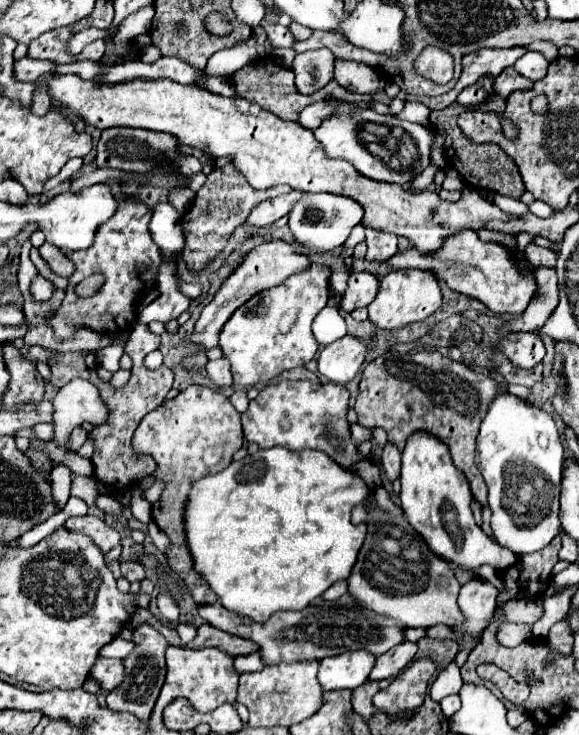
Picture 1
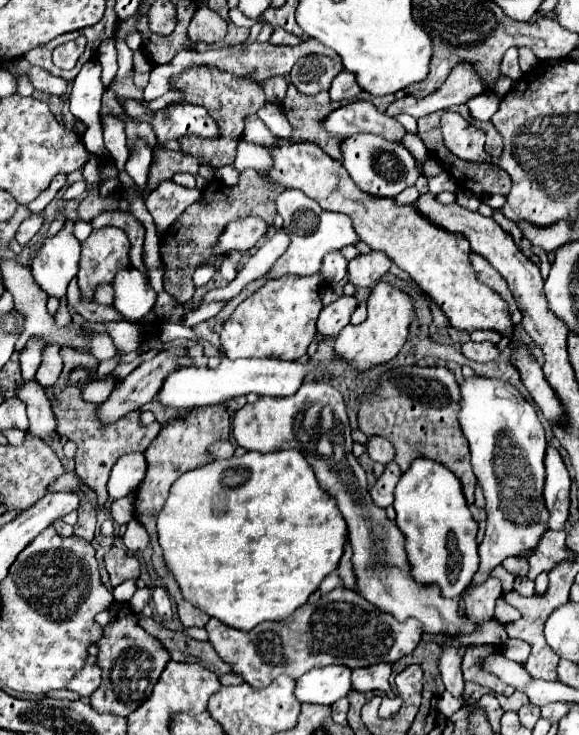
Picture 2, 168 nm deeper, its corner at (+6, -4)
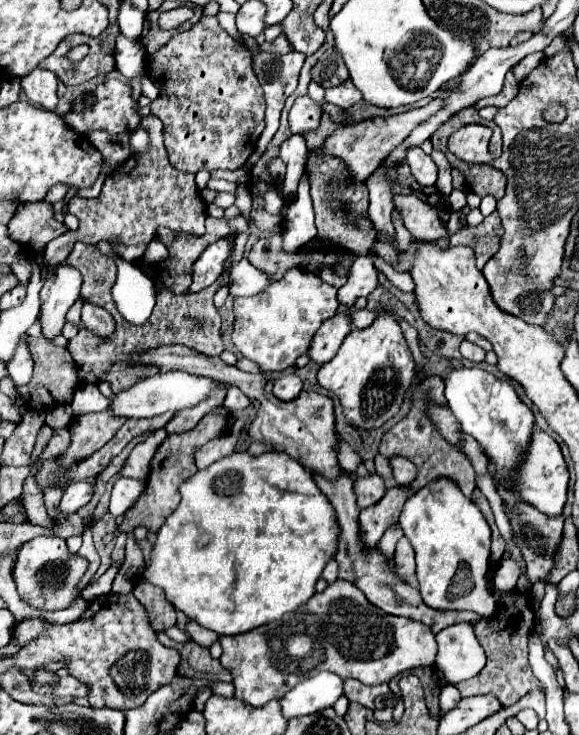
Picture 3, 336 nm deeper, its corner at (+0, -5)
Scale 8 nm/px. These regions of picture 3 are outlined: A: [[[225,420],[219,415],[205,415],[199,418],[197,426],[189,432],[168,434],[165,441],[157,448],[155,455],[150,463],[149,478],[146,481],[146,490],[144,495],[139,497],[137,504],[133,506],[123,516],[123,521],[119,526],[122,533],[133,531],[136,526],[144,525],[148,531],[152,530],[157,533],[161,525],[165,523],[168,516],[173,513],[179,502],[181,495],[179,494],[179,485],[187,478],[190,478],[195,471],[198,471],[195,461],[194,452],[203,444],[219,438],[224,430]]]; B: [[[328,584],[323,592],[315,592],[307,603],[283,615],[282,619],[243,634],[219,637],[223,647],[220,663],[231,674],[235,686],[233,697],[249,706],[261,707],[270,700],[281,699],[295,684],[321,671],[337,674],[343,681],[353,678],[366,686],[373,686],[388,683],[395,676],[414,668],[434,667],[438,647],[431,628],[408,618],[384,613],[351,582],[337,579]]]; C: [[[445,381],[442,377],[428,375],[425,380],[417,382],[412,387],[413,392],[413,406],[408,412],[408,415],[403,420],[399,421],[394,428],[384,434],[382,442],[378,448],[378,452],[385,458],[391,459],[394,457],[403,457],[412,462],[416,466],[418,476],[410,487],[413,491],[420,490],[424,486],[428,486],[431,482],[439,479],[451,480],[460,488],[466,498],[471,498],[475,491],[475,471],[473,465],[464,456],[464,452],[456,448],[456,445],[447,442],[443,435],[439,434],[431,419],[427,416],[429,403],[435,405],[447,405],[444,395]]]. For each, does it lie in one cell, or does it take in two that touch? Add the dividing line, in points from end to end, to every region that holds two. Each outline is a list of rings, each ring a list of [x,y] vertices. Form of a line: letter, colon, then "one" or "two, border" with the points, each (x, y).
A: one
B: one
C: one

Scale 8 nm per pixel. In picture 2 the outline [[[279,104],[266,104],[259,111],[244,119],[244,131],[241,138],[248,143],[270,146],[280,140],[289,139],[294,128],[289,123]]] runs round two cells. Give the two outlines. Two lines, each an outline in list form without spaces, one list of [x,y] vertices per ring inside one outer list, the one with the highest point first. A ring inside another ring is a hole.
[[[266,101],[266,104],[256,113],[266,125],[265,127],[280,140],[289,139],[294,130],[282,109],[281,105]]]
[[[256,114],[248,116],[244,119],[244,131],[241,138],[248,143],[262,146],[274,145],[274,143],[280,141],[279,137],[275,136],[265,126]]]

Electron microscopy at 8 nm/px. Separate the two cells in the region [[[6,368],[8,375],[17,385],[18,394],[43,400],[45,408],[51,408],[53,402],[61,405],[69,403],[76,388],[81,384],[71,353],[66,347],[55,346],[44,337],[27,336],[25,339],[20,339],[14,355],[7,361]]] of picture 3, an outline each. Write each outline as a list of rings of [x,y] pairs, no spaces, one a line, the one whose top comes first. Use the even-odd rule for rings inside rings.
[[[27,336],[25,341],[31,353],[34,368],[30,383],[16,386],[18,394],[21,394],[20,396],[31,396],[31,398],[43,400],[45,408],[51,408],[53,402],[62,405],[72,401],[74,392],[81,383],[71,353],[66,347],[60,348],[59,346],[55,346],[53,342],[46,340],[44,337]]]
[[[20,339],[14,355],[7,361],[6,368],[15,385],[30,383],[34,363],[25,339]]]

